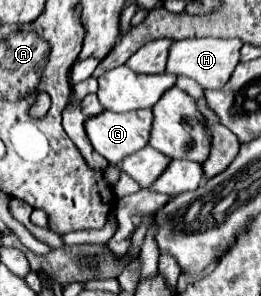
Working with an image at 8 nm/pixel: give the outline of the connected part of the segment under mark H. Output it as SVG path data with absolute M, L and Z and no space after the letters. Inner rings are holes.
M189 38L189 40L177 40L171 46L169 60L167 60L167 72L175 76L187 76L195 82L199 82L203 88L217 90L225 86L229 76L233 74L235 66L239 64L239 50L243 42L235 38Z

